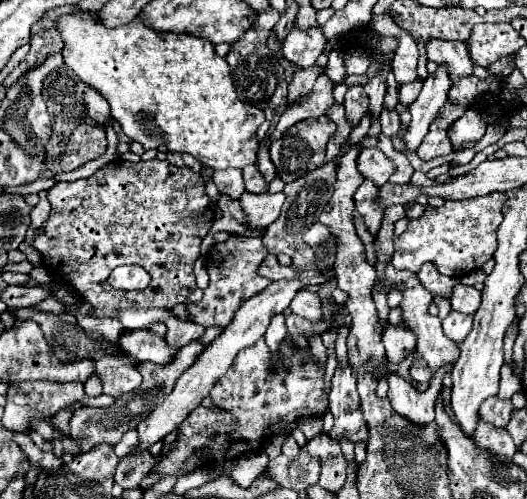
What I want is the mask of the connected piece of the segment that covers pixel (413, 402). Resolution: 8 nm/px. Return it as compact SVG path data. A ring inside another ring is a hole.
M439 371L437 377L433 377L429 389L425 393L419 393L413 385L409 385L403 377L399 375L391 375L389 379L389 389L391 389L391 405L393 409L403 415L407 421L423 427L427 423L431 423L435 419L435 399L437 393L441 391L441 383L443 383L443 375L447 371Z

